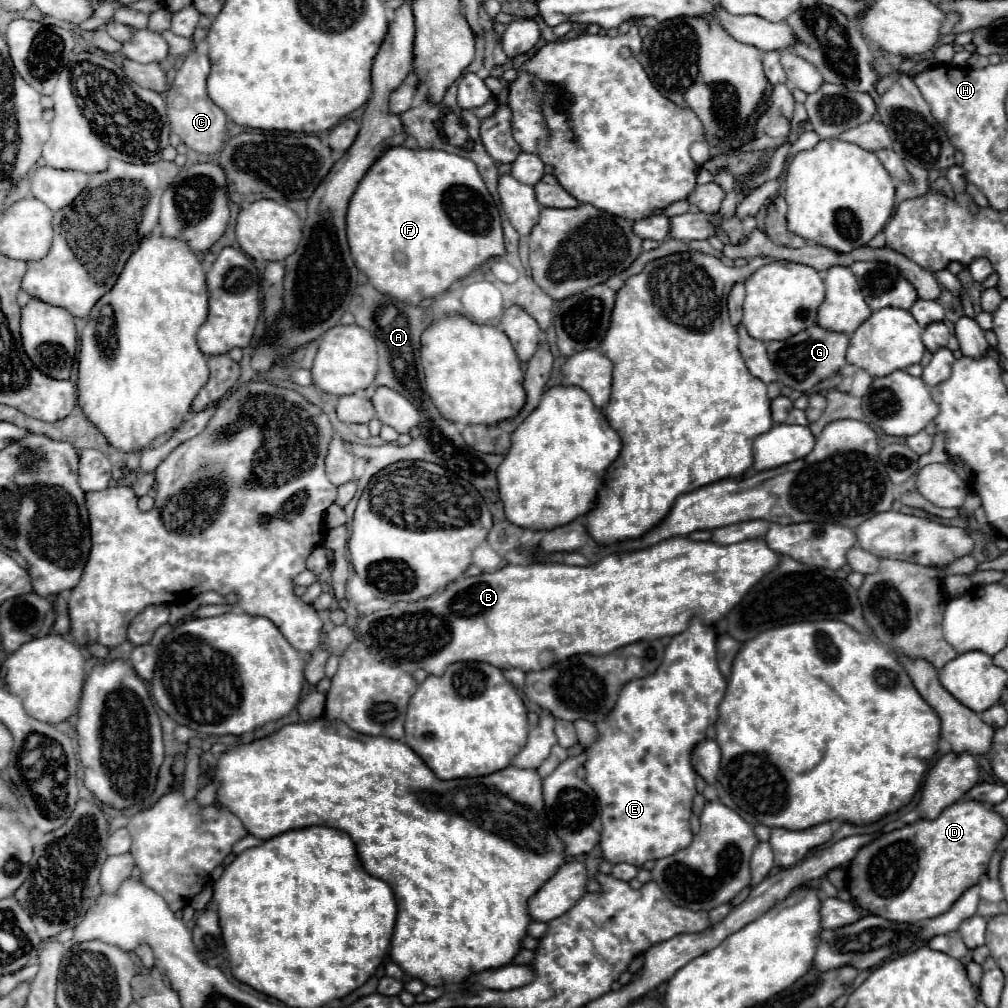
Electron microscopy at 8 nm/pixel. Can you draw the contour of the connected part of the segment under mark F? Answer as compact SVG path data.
M386 149L350 199L346 235L356 267L368 277L370 285L408 305L444 295L452 283L468 277L488 259L506 253L498 207L476 165L460 155L436 149Z

